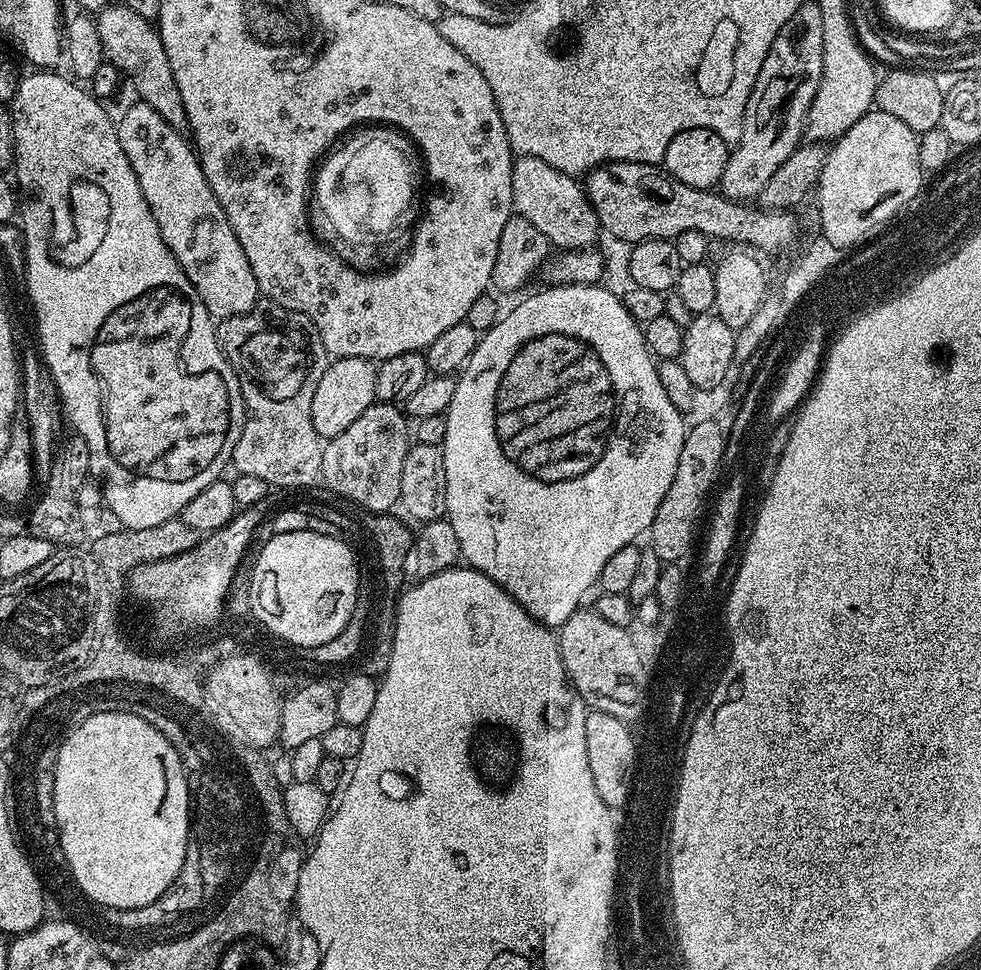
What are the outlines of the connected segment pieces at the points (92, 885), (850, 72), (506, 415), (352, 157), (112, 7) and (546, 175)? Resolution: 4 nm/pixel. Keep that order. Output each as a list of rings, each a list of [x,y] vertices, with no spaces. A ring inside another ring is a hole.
[[[96,713],[86,718],[72,729],[61,742],[58,750],[56,777],[54,778],[53,808],[56,815],[55,827],[60,828],[58,843],[65,854],[71,879],[93,900],[96,906],[104,905],[112,908],[140,908],[149,901],[158,899],[174,882],[175,876],[182,870],[185,854],[190,849],[188,835],[190,833],[190,793],[188,791],[188,773],[184,770],[181,756],[174,746],[167,741],[150,722],[130,713]]]
[[[852,48],[852,56],[848,56],[848,64],[824,64],[823,80],[819,84],[818,94],[811,103],[808,120],[805,124],[805,137],[815,143],[835,140],[858,120],[871,111],[875,103],[876,88],[879,84],[878,72],[875,72],[873,61],[866,50],[856,56],[856,48]]]
[[[558,284],[547,287],[542,289],[541,292],[534,293],[533,296],[526,297],[521,304],[514,305],[509,312],[507,309],[497,320],[495,326],[481,335],[480,341],[476,343],[474,354],[470,354],[468,363],[464,365],[459,373],[456,389],[454,390],[454,398],[444,416],[446,438],[442,447],[444,449],[444,461],[446,462],[446,518],[450,522],[450,526],[454,526],[454,534],[458,534],[463,563],[467,567],[486,574],[486,578],[490,578],[495,584],[502,586],[502,590],[506,590],[506,594],[513,596],[539,624],[558,630],[583,605],[580,603],[583,602],[584,595],[591,588],[595,589],[597,587],[602,574],[602,566],[606,566],[606,561],[617,550],[622,550],[622,546],[633,543],[637,539],[635,536],[640,536],[643,532],[645,535],[651,529],[654,522],[654,514],[658,514],[658,506],[662,506],[662,498],[666,498],[666,490],[670,490],[670,482],[674,482],[674,470],[678,470],[678,454],[682,454],[686,423],[684,424],[685,417],[674,406],[674,402],[670,402],[670,398],[666,398],[665,392],[662,391],[662,382],[658,382],[657,361],[646,346],[643,327],[633,318],[630,310],[624,305],[623,299],[619,295],[615,296],[610,289],[604,288],[605,286],[600,284]]]
[[[364,126],[319,161],[314,172],[314,204],[346,243],[380,244],[413,223],[416,187],[425,180],[420,149],[407,132],[391,126]]]
[[[123,2],[109,3],[95,17],[98,35],[102,37],[102,50],[107,63],[112,64],[125,77],[132,79],[136,92],[143,103],[150,105],[174,130],[188,132],[186,106],[182,106],[182,94],[178,94],[178,82],[174,82],[174,70],[170,70],[170,62],[166,58],[166,50],[162,46],[157,25],[153,21],[142,18],[142,14],[134,14]]]
[[[522,156],[513,161],[511,198],[513,211],[533,223],[555,249],[586,250],[595,245],[593,243],[600,235],[600,223],[583,185],[575,177],[554,170],[540,158]]]

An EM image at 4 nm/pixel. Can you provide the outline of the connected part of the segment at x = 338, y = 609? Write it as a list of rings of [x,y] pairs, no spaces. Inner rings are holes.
[[[287,532],[273,536],[262,546],[253,570],[252,606],[254,616],[269,628],[267,631],[277,641],[296,648],[322,646],[338,638],[338,634],[342,634],[342,630],[351,622],[362,577],[351,546],[340,539],[339,535]]]

